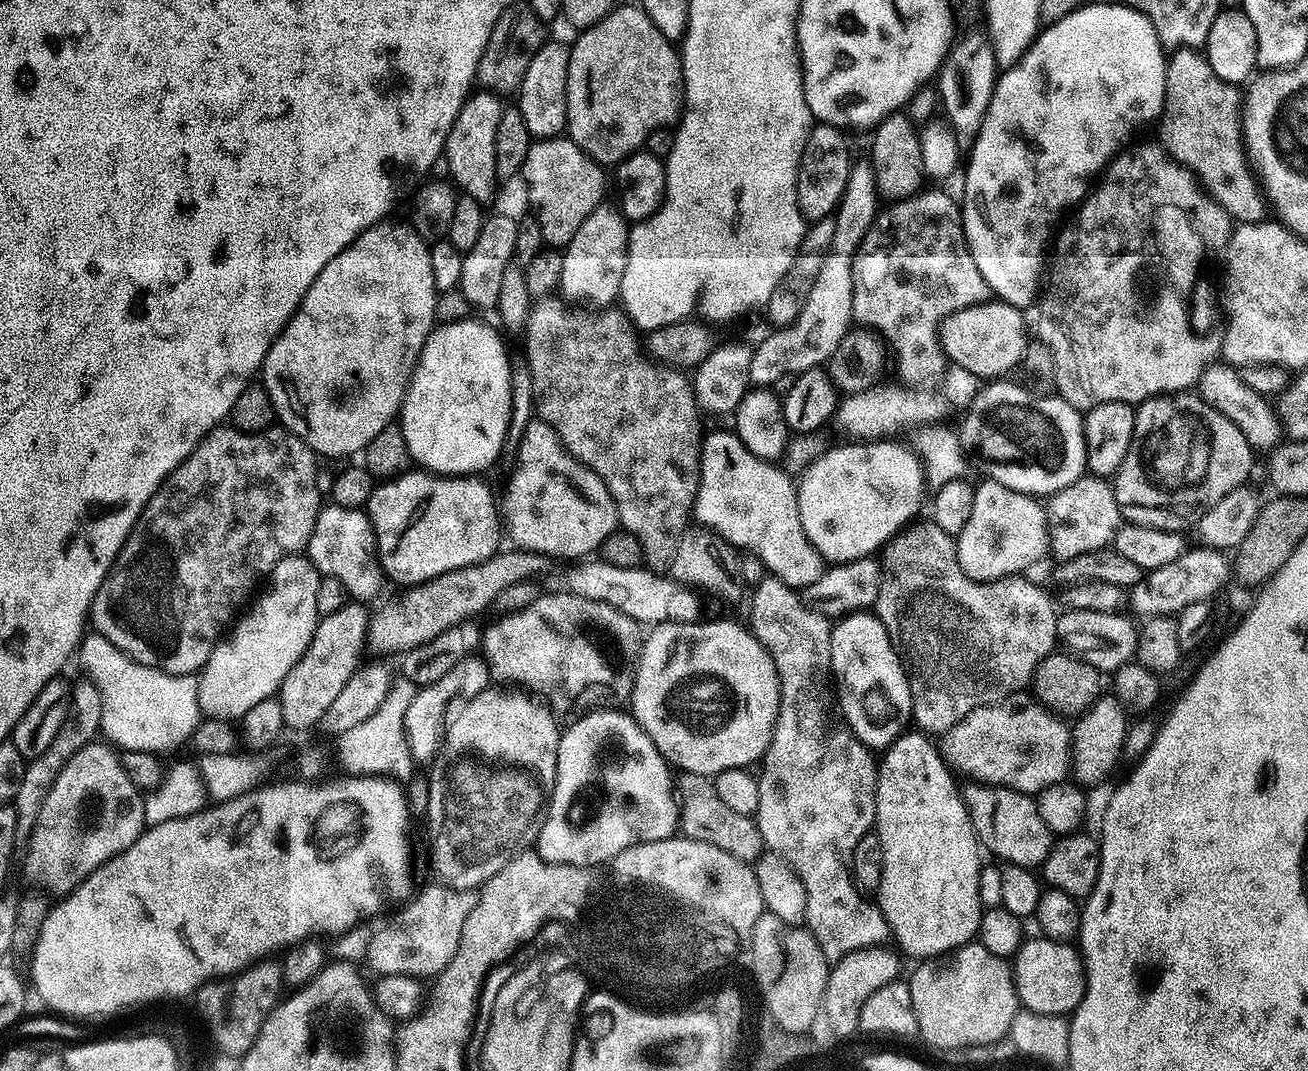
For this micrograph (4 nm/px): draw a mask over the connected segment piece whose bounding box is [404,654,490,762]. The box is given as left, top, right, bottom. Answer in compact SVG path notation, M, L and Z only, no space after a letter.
M470 654L465 660L458 662L458 666L453 666L444 677L438 678L438 682L430 682L430 686L417 688L414 702L410 702L410 706L406 710L406 722L404 723L404 734L413 761L431 762L437 759L446 731L448 707L451 706L452 700L464 696L463 699L469 701L478 694L489 691L489 688L490 669L476 654Z

